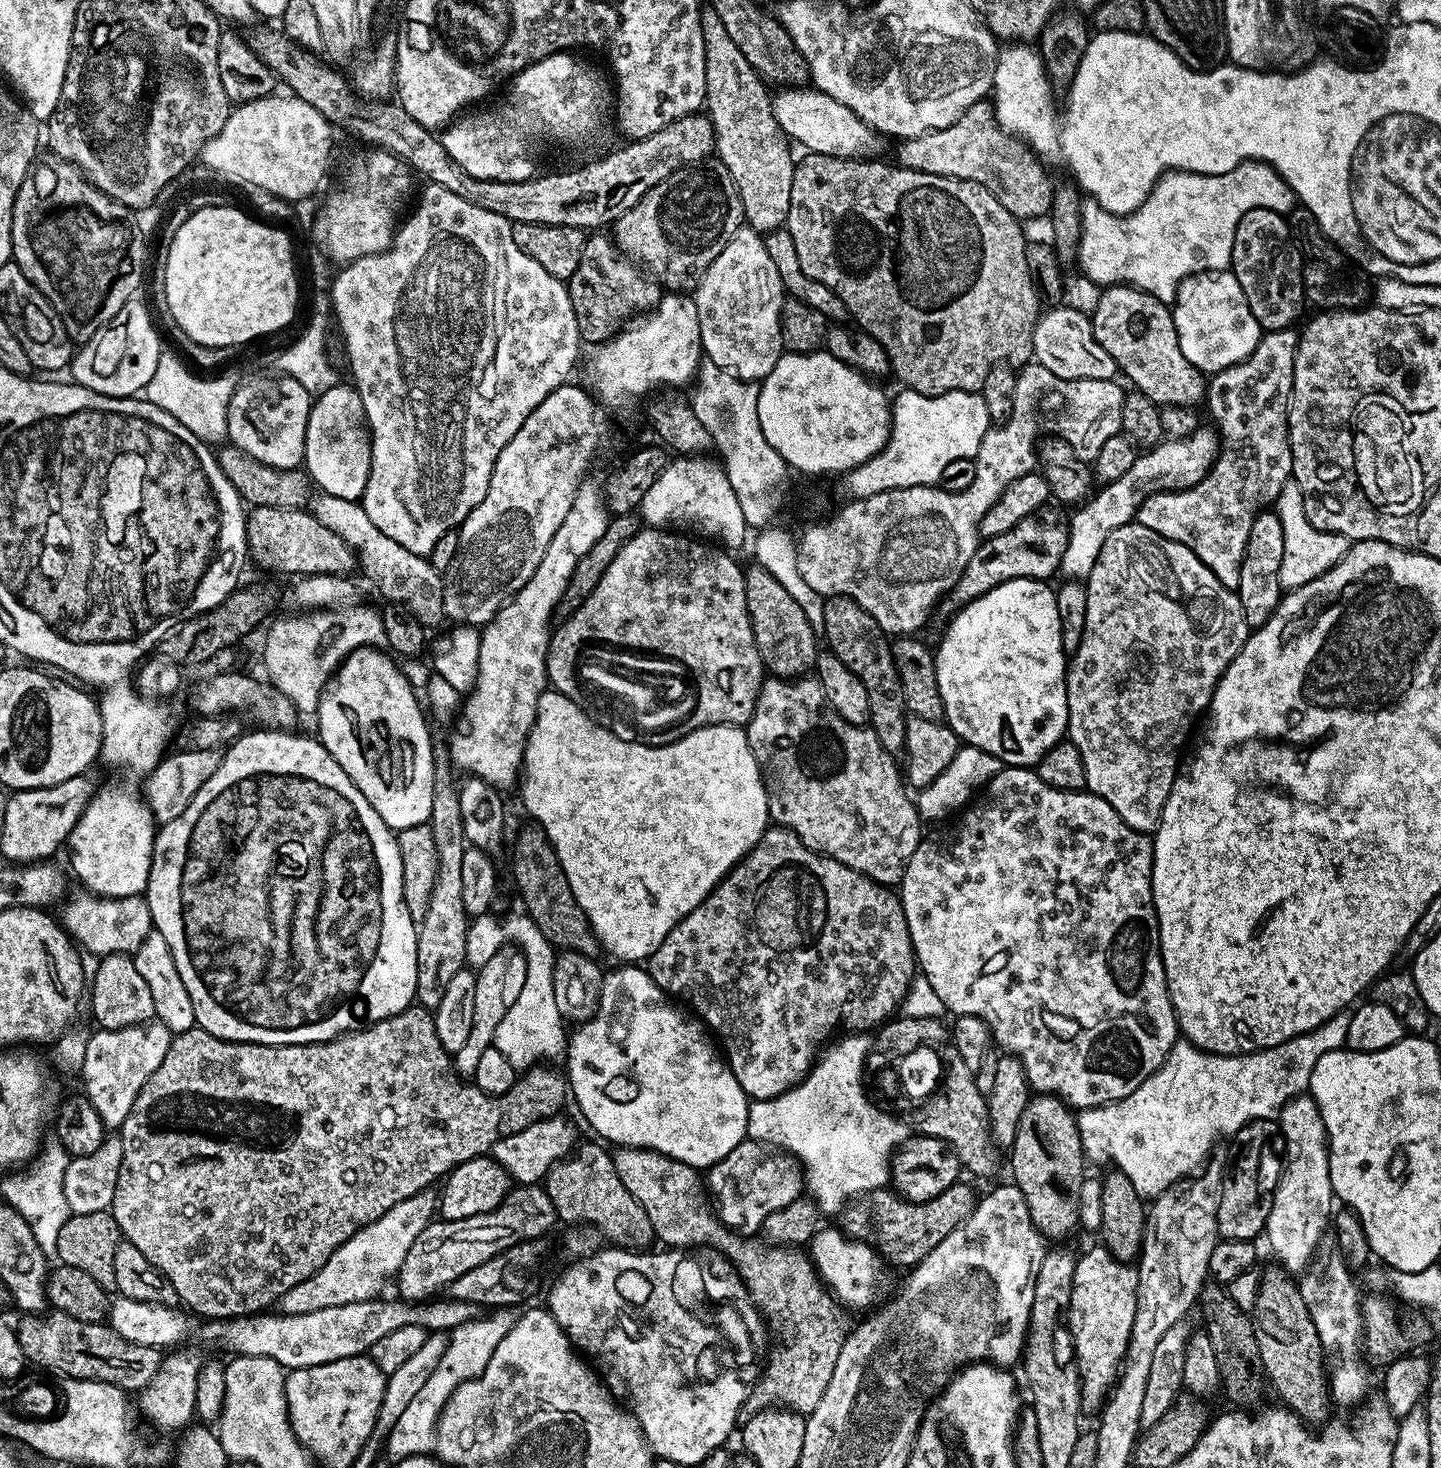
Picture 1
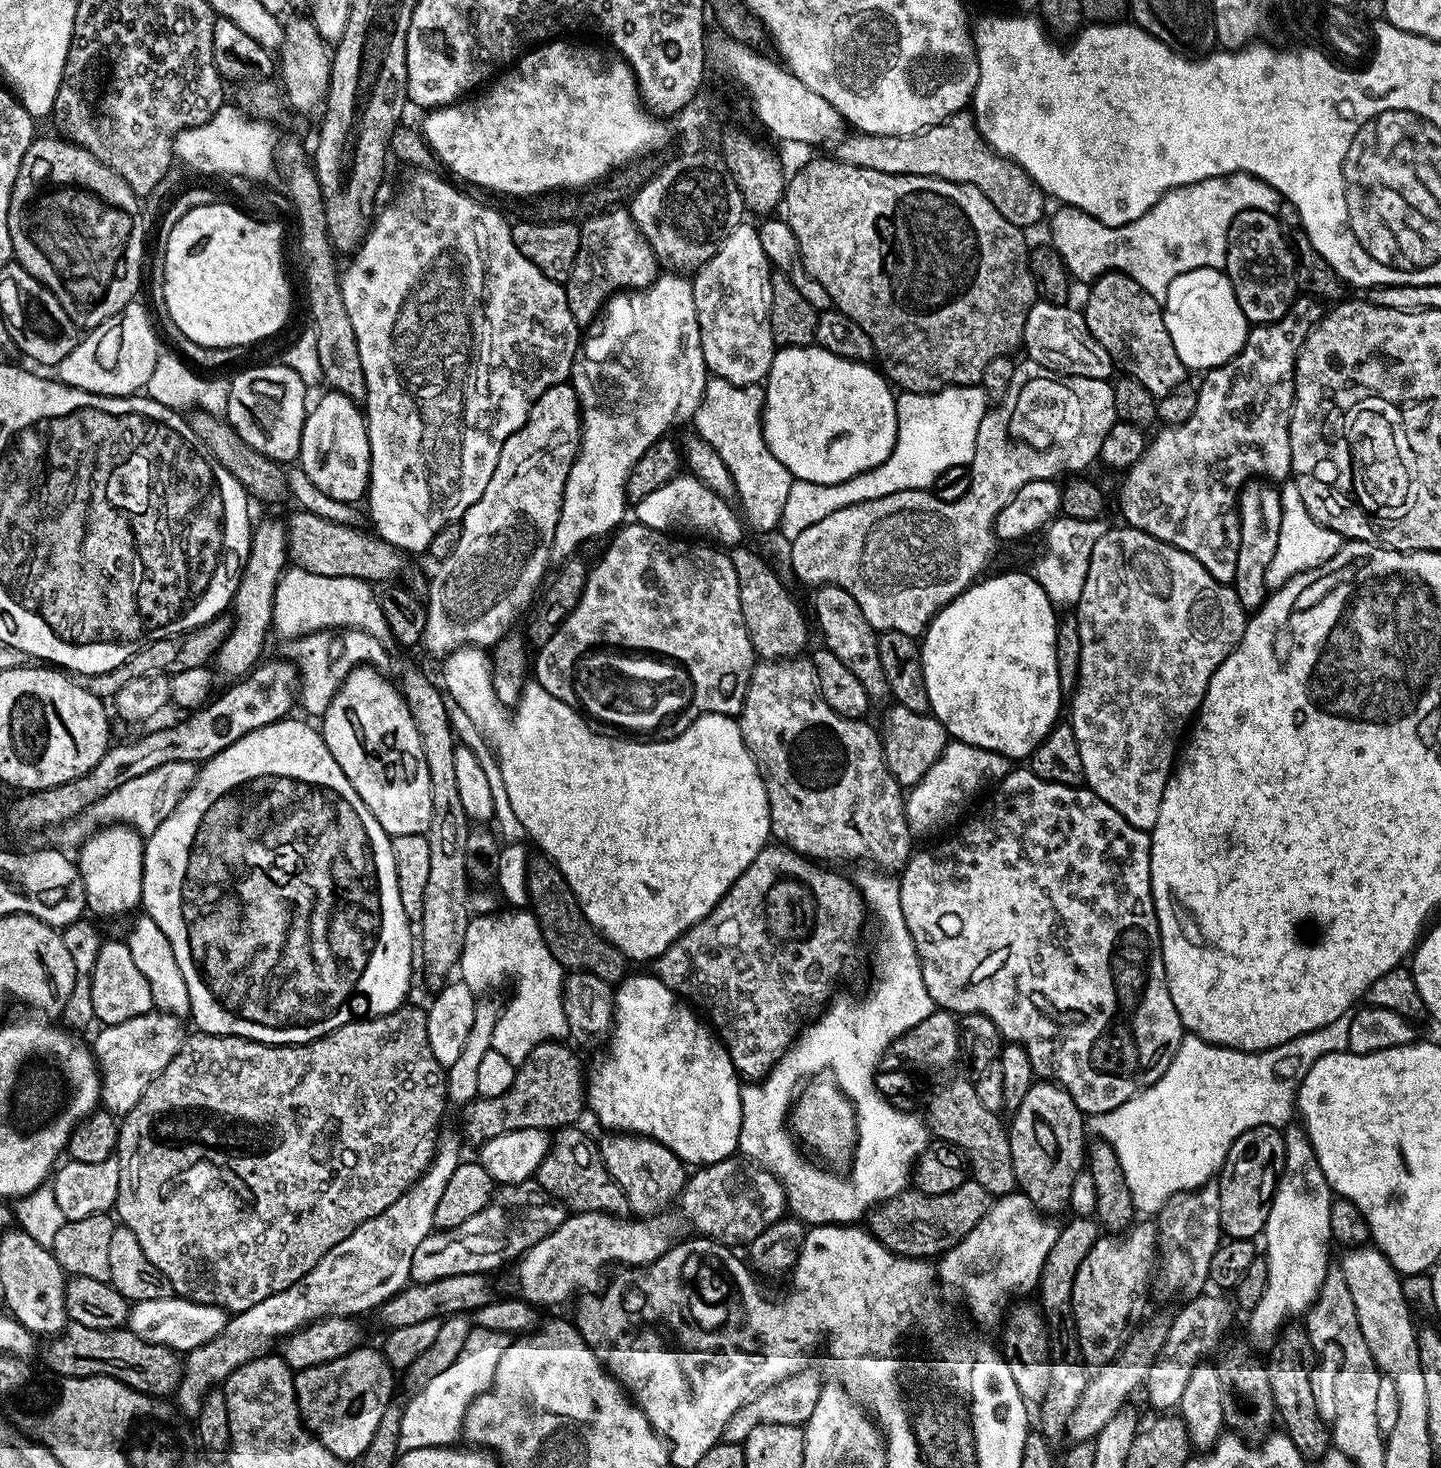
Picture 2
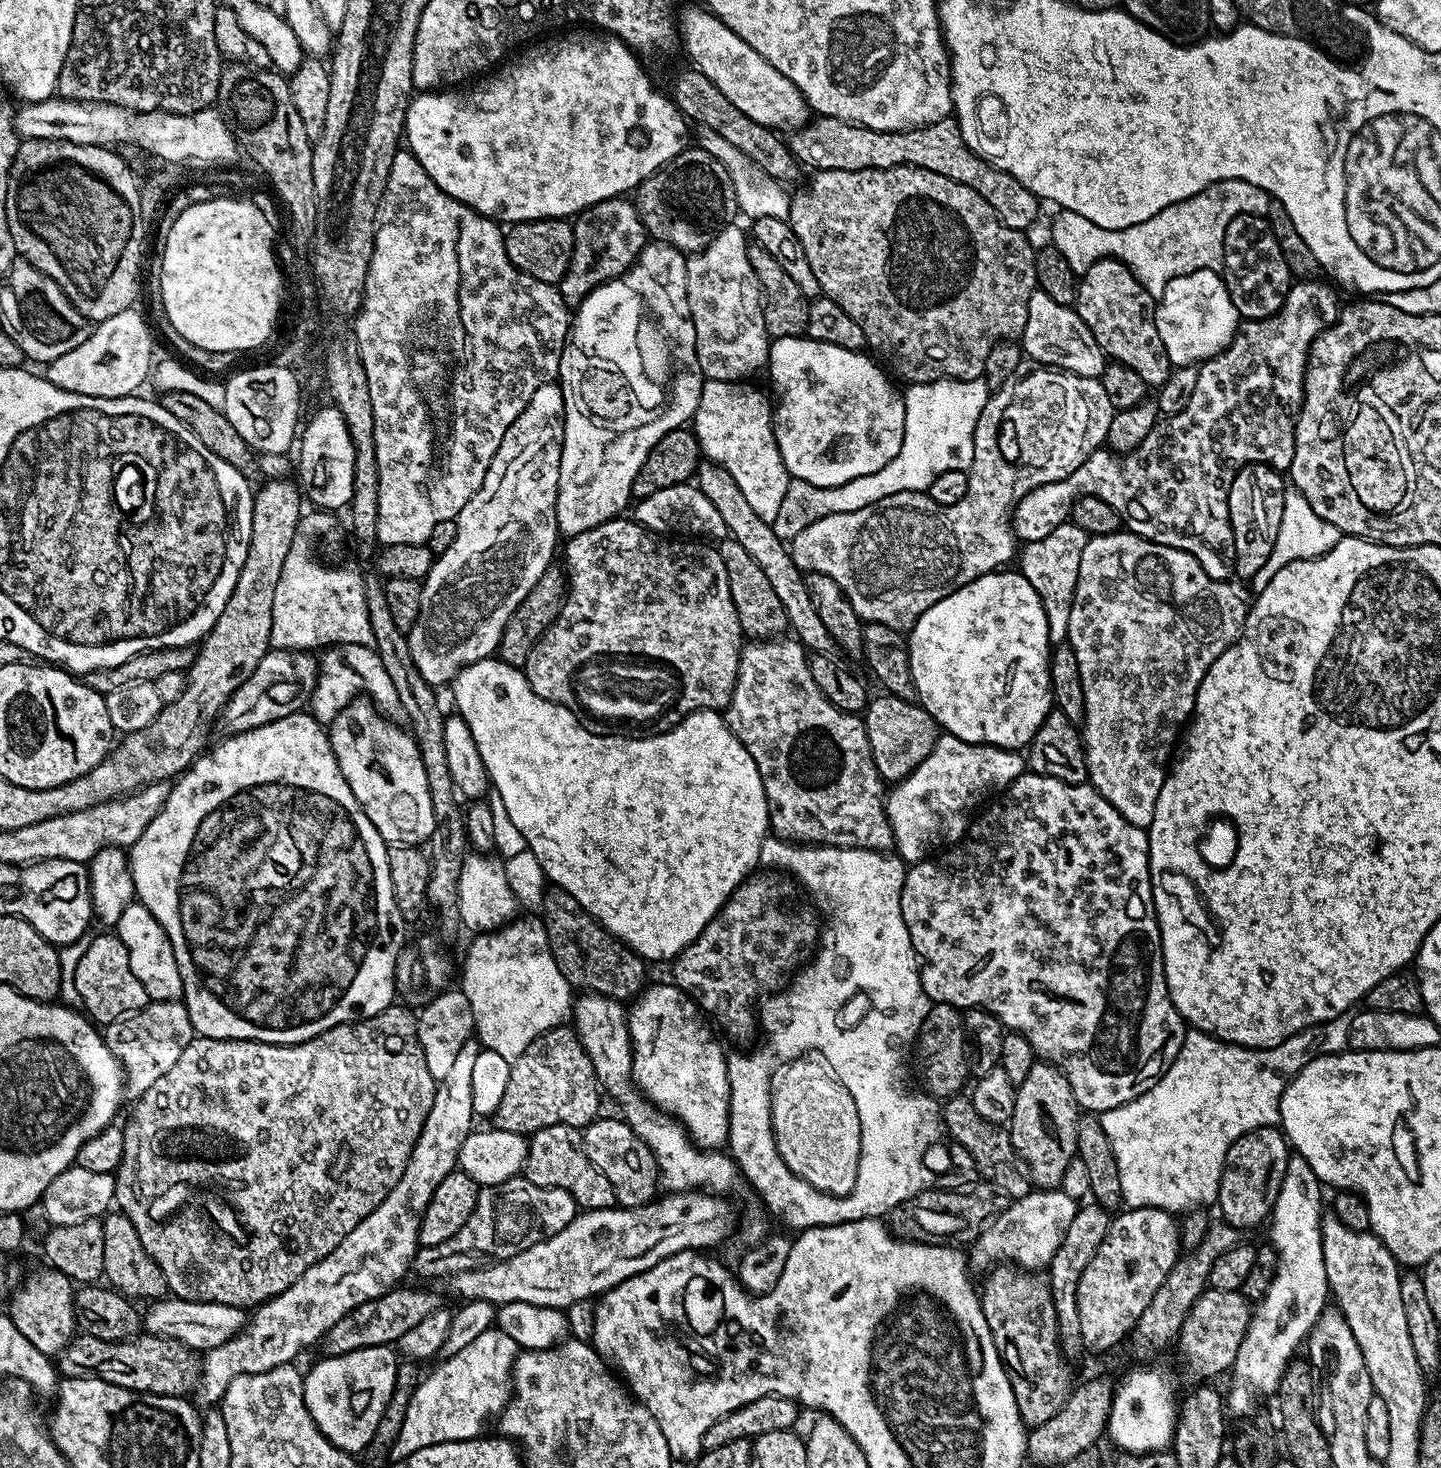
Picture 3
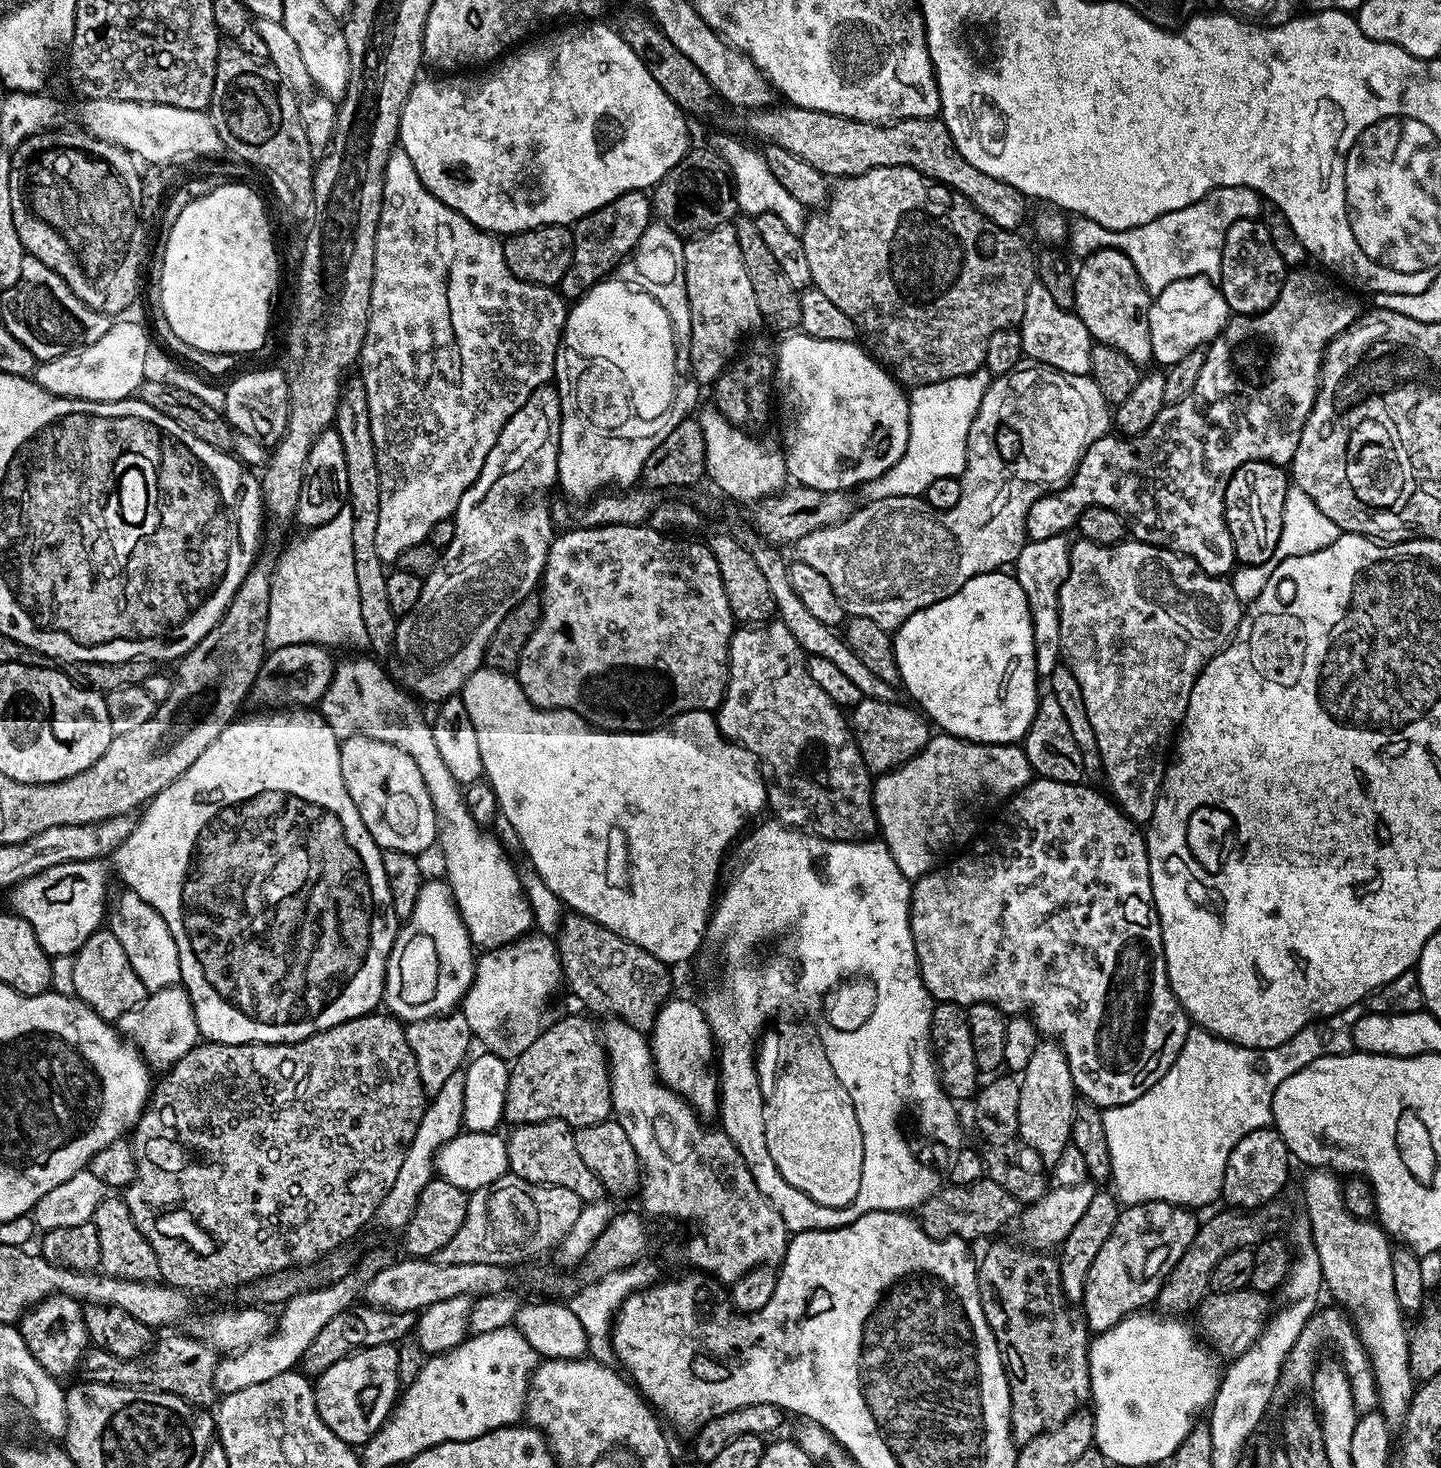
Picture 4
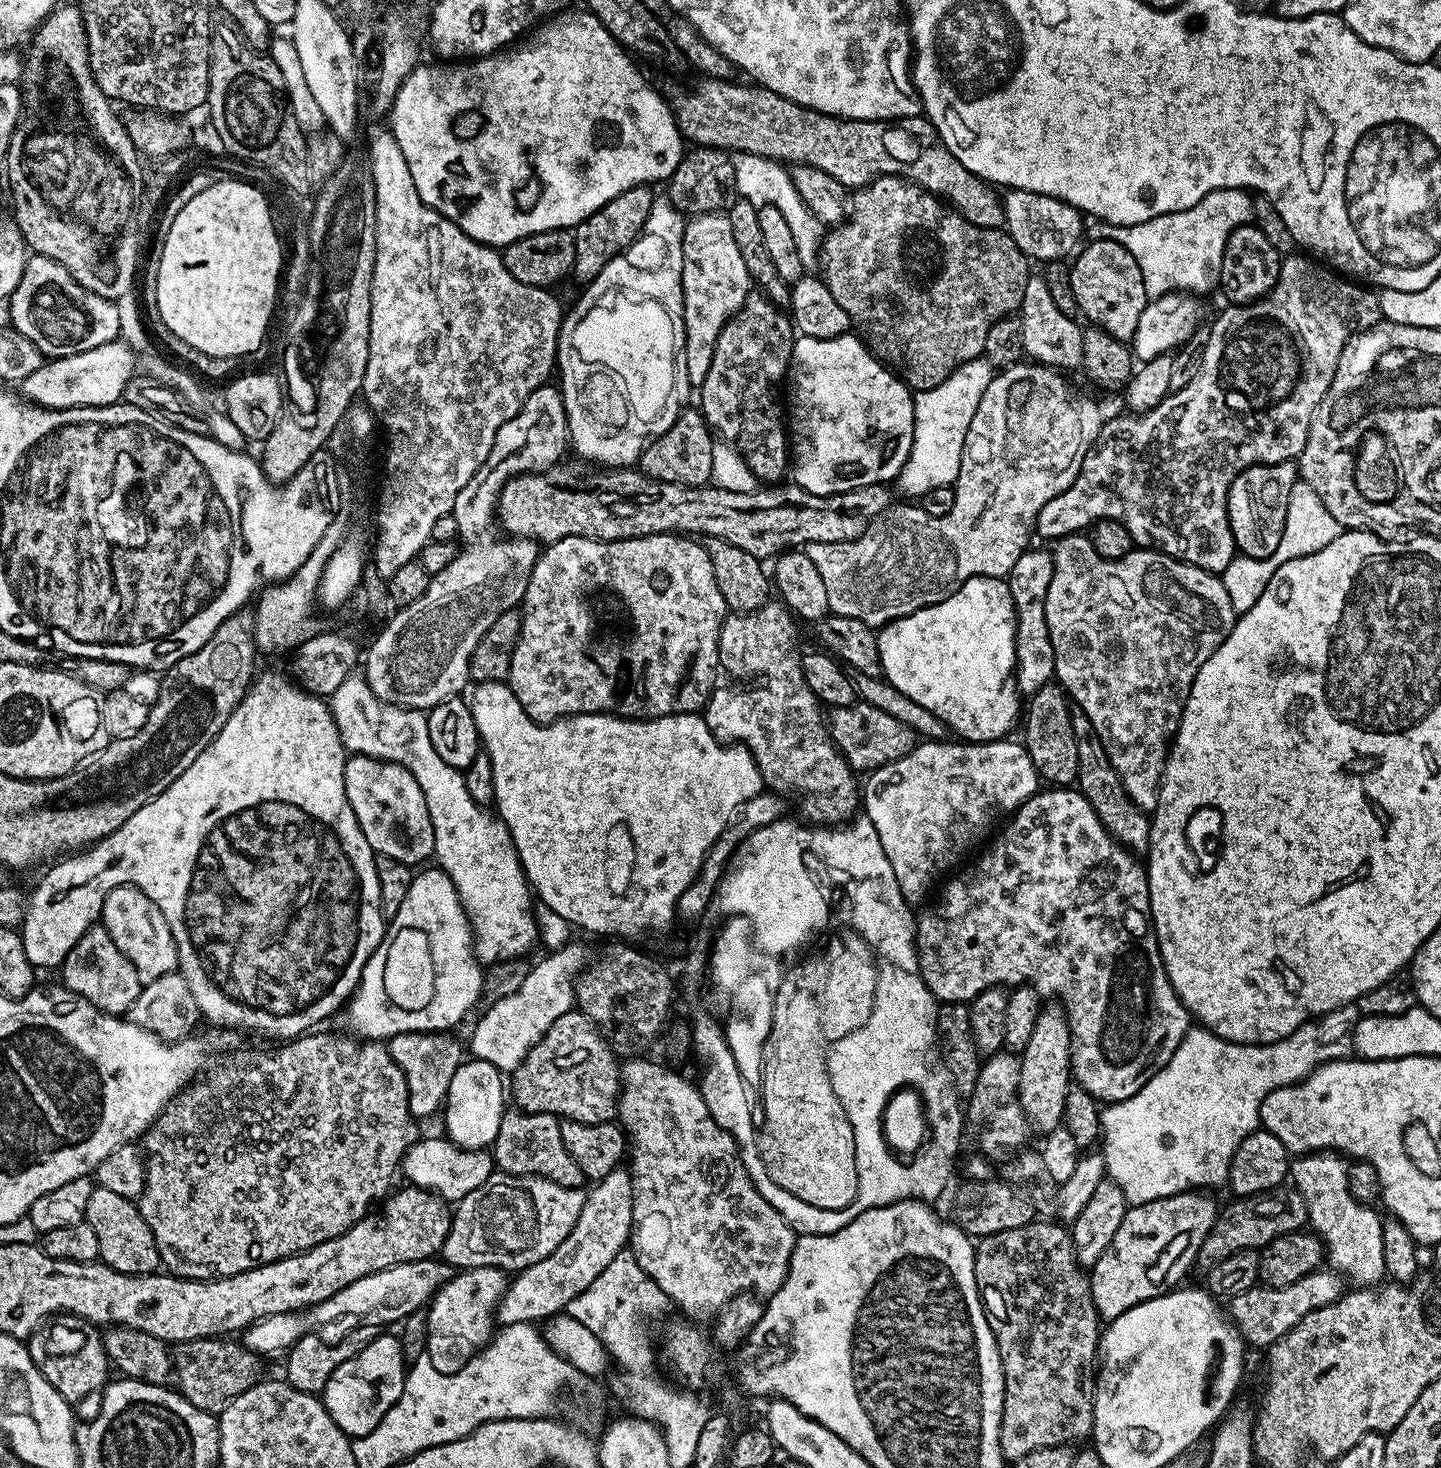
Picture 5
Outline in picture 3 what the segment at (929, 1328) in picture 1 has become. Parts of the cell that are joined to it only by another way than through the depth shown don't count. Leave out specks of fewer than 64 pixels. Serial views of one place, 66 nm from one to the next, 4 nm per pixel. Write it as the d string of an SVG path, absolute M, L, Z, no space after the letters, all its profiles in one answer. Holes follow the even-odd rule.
M1033 1190L1009 1205L997 1211L992 1223L971 1245L971 1263L984 1269L1001 1262L1025 1270L1047 1269L1058 1246L1062 1246L1062 1238L1066 1238L1066 1230L1070 1230L1070 1222L1074 1222L1078 1202L1059 1190Z

